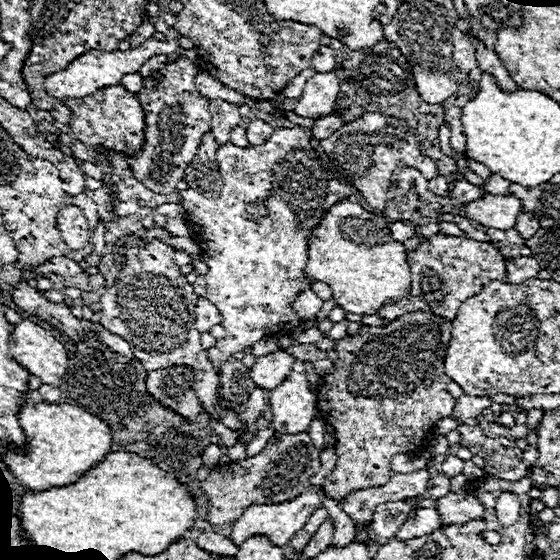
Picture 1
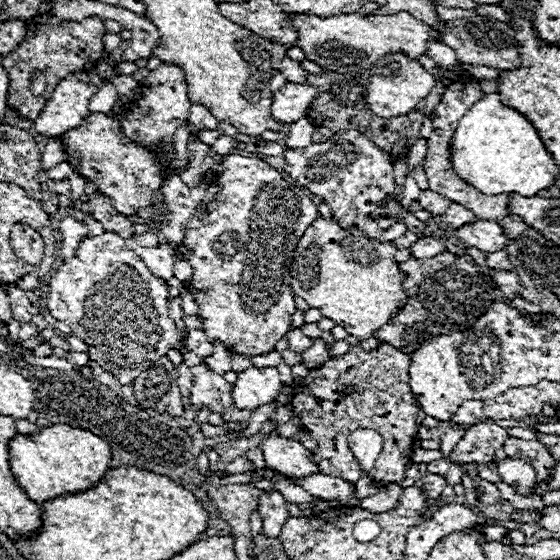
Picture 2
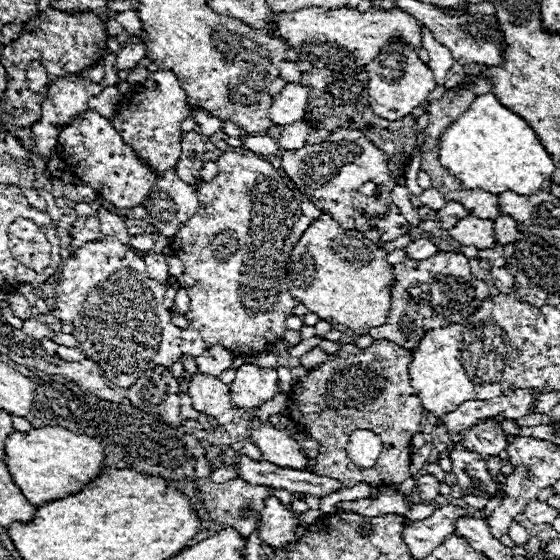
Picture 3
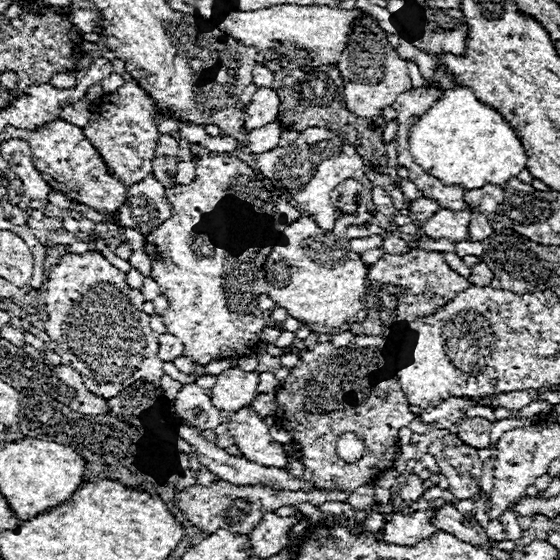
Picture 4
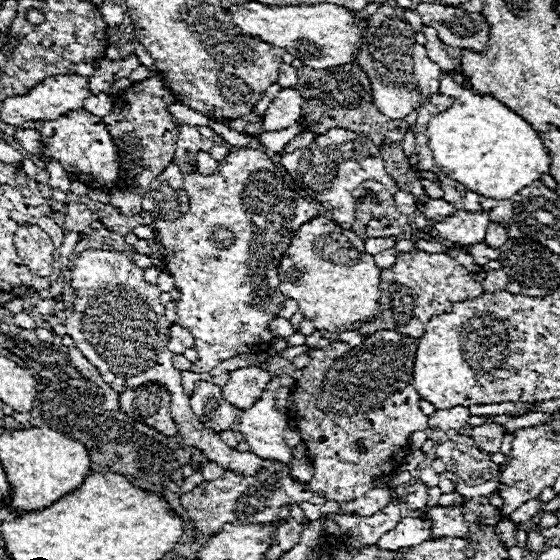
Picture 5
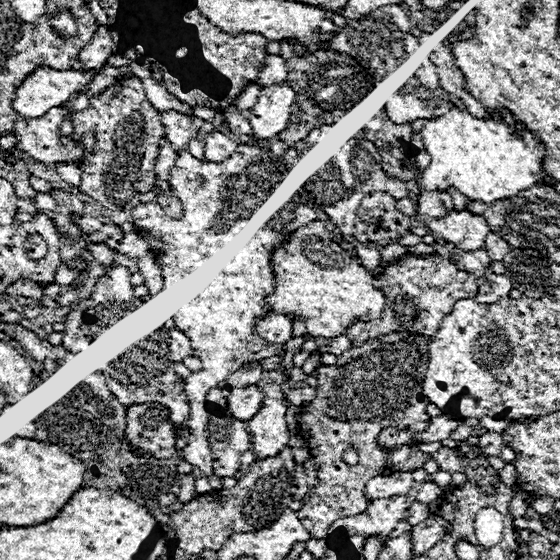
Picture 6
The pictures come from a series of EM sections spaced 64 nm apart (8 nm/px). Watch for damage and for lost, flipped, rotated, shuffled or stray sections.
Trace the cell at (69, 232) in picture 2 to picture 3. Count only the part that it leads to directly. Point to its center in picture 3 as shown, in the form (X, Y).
(79, 237)

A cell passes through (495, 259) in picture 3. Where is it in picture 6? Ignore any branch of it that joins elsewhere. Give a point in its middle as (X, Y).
(477, 262)

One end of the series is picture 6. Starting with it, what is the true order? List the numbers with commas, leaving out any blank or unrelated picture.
6, 1, 5, 4, 3, 2

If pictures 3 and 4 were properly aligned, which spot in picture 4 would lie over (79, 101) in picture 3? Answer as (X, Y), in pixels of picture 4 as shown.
(54, 111)

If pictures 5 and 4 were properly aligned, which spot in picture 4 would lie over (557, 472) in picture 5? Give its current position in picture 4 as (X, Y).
(545, 464)

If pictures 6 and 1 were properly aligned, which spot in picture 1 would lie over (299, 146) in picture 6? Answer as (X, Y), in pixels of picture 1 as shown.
(341, 134)

